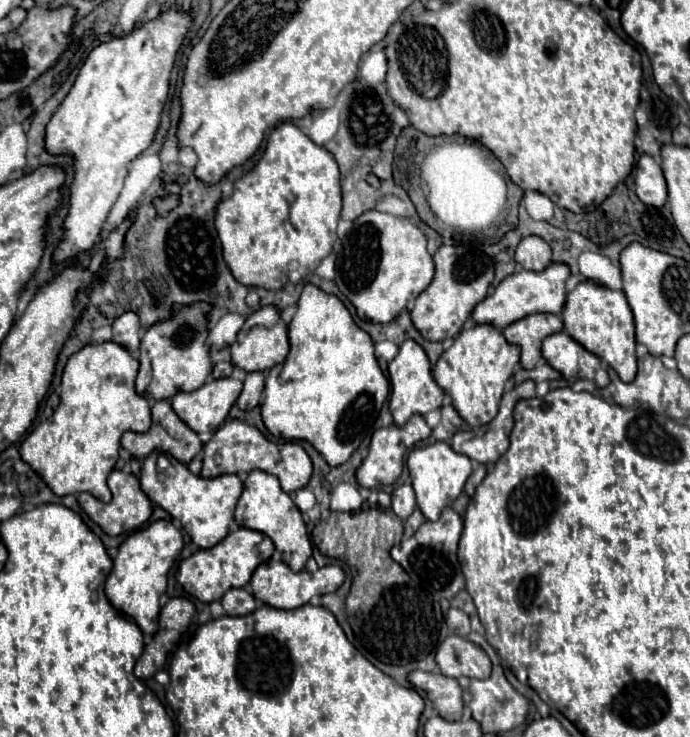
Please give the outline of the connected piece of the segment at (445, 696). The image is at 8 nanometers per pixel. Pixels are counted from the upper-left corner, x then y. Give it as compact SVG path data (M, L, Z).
M414 670L408 676L410 684L418 690L424 690L430 698L434 710L444 720L460 720L462 718L462 688L454 678L448 678L440 672L424 672Z

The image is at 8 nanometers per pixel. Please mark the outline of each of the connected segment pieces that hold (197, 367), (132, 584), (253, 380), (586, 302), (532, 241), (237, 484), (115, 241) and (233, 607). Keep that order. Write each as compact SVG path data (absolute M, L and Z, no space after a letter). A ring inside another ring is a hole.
M196 302L192 306L174 306L174 318L150 326L140 342L140 370L136 376L136 392L152 400L170 400L176 392L192 392L200 388L212 372L210 350L204 344L208 336L206 312L208 304Z
M158 520L146 526L144 530L132 532L122 544L120 552L114 560L112 574L106 580L106 596L110 604L136 620L140 630L146 634L156 634L158 630L158 612L160 612L160 596L166 590L168 570L182 552L182 534L168 520Z
M252 372L246 376L244 380L244 388L242 388L242 394L238 398L238 408L248 412L252 408L256 408L260 404L260 396L264 392L264 374L262 372Z
M580 282L568 296L562 308L564 332L574 338L588 352L606 360L624 382L636 378L636 338L634 338L634 316L622 290L610 290L592 282Z
M528 236L524 238L518 248L516 248L516 258L514 258L524 270L534 270L540 272L550 266L552 262L552 250L550 246L538 238L538 236Z
M152 452L142 460L140 488L150 498L150 502L164 508L172 518L182 522L182 528L190 534L198 548L216 546L234 522L234 508L242 494L242 482L236 474L224 474L218 478L202 478L192 474L186 464L164 452Z
M124 218L120 226L114 228L114 232L110 232L110 236L102 242L98 242L92 250L98 250L98 248L104 248L106 250L106 258L108 260L114 260L114 258L120 258L122 256L122 244L124 244L124 234L128 230L128 226L132 224L132 218Z
M230 588L220 602L228 616L246 616L256 608L256 598L246 588Z

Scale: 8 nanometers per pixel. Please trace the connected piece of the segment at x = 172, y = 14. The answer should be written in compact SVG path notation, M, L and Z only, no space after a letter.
M168 8L156 20L134 28L130 36L112 38L100 44L98 48L94 48L86 64L82 66L72 90L68 92L68 96L64 98L64 102L58 106L52 120L48 122L44 150L54 156L70 154L74 158L74 178L70 184L68 214L64 218L64 236L52 254L54 264L72 260L80 252L86 252L96 244L102 224L108 218L108 212L114 206L124 186L128 164L150 146L158 130L160 112L168 98L168 80L170 80L172 66L174 66L172 62L190 26L192 26L190 12Z

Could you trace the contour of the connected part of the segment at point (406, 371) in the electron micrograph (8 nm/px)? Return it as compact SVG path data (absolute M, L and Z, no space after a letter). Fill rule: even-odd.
M406 340L400 346L398 356L388 364L388 374L390 374L390 384L392 384L392 396L390 396L390 414L394 418L396 426L404 426L412 414L426 414L430 410L438 410L444 400L442 388L434 382L430 362L426 352L414 342Z

